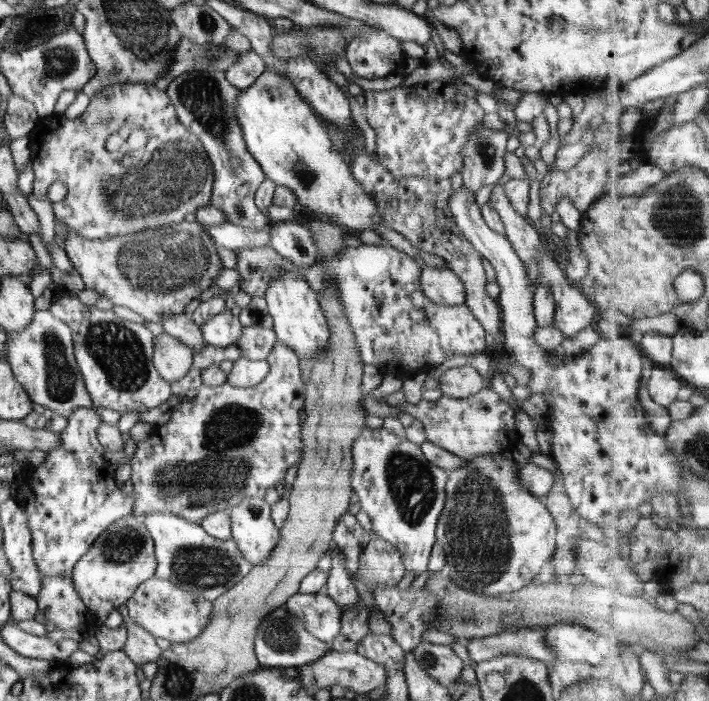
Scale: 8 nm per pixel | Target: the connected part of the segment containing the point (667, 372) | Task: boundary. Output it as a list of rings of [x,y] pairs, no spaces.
[[[661,366],[660,368],[649,369],[648,379],[651,396],[656,403],[672,408],[672,404],[680,398],[682,380],[671,367]]]

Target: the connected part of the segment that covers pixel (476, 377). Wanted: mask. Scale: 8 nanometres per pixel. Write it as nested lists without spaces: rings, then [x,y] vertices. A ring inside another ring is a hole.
[[[472,367],[452,368],[438,379],[442,397],[464,399],[481,392],[485,386],[482,376]]]

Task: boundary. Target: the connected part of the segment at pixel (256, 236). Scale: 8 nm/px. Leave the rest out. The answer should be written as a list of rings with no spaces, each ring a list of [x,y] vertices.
[[[223,222],[218,226],[205,226],[207,233],[218,247],[226,247],[233,251],[246,248],[260,248],[271,244],[270,225],[261,231],[247,229],[232,223]]]

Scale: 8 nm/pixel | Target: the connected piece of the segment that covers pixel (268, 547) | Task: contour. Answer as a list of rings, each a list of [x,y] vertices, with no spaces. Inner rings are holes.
[[[246,496],[229,508],[232,539],[252,565],[271,556],[278,544],[279,528],[271,517],[271,508],[264,498]]]

